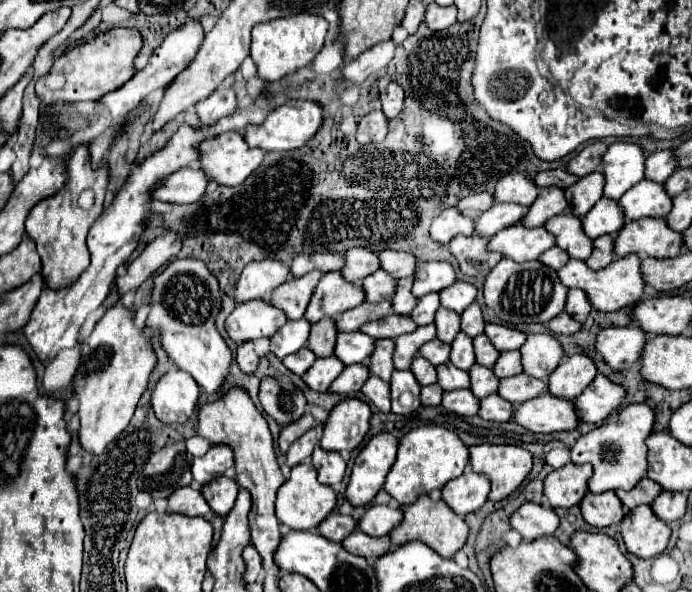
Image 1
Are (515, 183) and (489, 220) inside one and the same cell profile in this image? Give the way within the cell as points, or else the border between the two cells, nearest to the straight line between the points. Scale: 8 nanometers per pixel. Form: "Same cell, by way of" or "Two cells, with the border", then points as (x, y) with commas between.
Two cells, with the border (494, 202), (513, 203), (514, 205), (529, 207)

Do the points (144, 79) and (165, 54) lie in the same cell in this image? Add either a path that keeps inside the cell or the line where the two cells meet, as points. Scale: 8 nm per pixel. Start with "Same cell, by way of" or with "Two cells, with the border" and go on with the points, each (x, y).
Same cell, by way of (155, 67)

